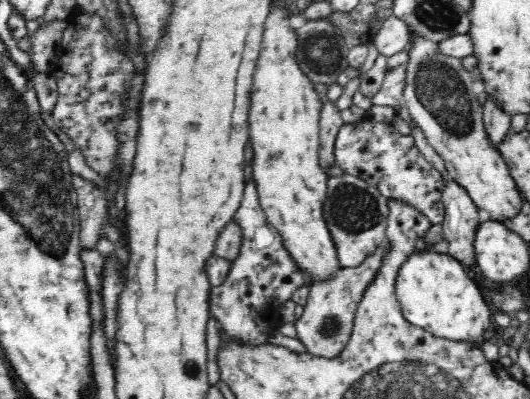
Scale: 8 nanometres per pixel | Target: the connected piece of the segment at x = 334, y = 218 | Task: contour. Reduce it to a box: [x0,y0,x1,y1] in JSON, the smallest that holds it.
[324,171,388,268]

